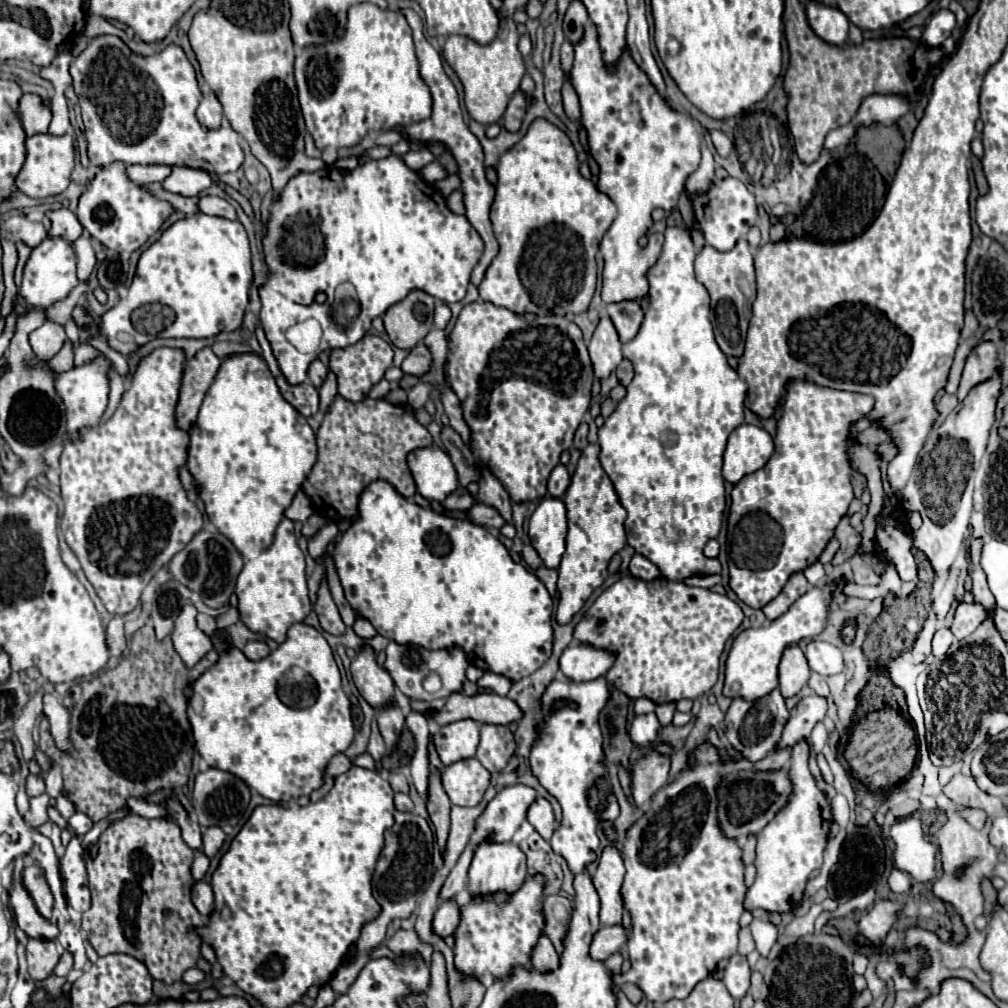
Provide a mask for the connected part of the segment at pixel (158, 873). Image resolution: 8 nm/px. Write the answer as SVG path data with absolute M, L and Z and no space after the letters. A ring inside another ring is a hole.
M133 813L105 829L91 851L89 891L93 905L87 913L83 913L83 931L87 933L93 949L99 955L131 955L147 967L153 979L159 979L163 983L179 981L183 971L195 967L197 959L201 957L201 939L193 931L193 927L205 925L205 917L191 903L191 863L193 849L181 839L179 825L169 817L145 819Z

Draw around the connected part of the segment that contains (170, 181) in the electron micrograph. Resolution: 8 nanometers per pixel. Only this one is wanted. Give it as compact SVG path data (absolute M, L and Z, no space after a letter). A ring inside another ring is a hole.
M173 167L171 175L163 181L163 189L171 193L181 193L185 197L199 195L203 189L211 187L213 181L207 171L191 167Z

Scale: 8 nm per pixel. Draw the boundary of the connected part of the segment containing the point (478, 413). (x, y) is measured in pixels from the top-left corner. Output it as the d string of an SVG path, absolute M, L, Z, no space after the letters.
M473 301L473 303L469 303L469 305L465 305L461 309L461 313L457 317L457 323L455 323L455 327L453 327L453 331L451 331L451 335L447 339L449 339L447 375L449 375L451 389L461 399L463 419L467 421L467 427L471 429L471 445L469 445L469 449L475 453L477 463L487 467L501 481L501 485L507 489L513 503L539 501L547 493L547 477L549 477L549 473L559 463L559 455L573 445L573 433L581 425L583 415L589 409L591 383L593 383L593 365L589 361L589 353L587 353L587 345L583 343L581 329L573 321L567 321L565 317L555 317L555 315L539 317L539 315L533 315L533 313L519 315L519 313L511 313L509 309L495 307L495 305L487 303L487 301L481 301L481 303Z

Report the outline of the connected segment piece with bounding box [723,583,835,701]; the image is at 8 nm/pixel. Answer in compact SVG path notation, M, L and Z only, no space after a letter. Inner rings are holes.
M829 583L825 587L813 587L809 589L803 597L799 597L787 613L781 617L769 621L769 625L763 627L749 627L741 631L731 645L731 651L727 655L725 663L725 687L723 695L725 697L735 697L739 695L745 701L755 701L765 697L777 687L777 667L781 661L781 653L785 647L801 641L803 637L815 637L817 633L823 631L825 617L829 613L829 599L831 591L835 589L835 583ZM735 684L741 685L741 689L733 689Z

